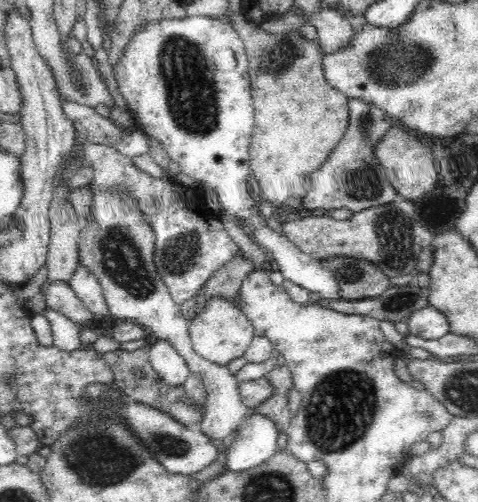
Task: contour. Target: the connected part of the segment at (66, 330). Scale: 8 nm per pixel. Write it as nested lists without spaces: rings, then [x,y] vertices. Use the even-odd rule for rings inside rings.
[[[49,306],[43,308],[41,313],[50,321],[55,347],[66,352],[79,349],[82,344],[81,340],[79,340],[81,328],[77,326],[77,323]]]

